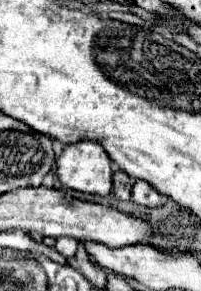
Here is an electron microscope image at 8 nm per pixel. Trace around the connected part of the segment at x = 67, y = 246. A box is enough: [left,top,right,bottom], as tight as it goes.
[55,237,77,257]

